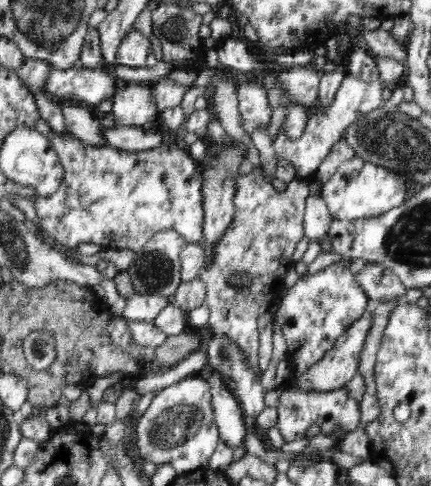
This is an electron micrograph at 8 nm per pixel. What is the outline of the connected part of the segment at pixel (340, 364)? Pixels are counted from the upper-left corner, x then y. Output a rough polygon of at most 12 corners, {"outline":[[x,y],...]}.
{"outline":[[372,307],[305,374],[303,392],[332,392],[360,374]]}

